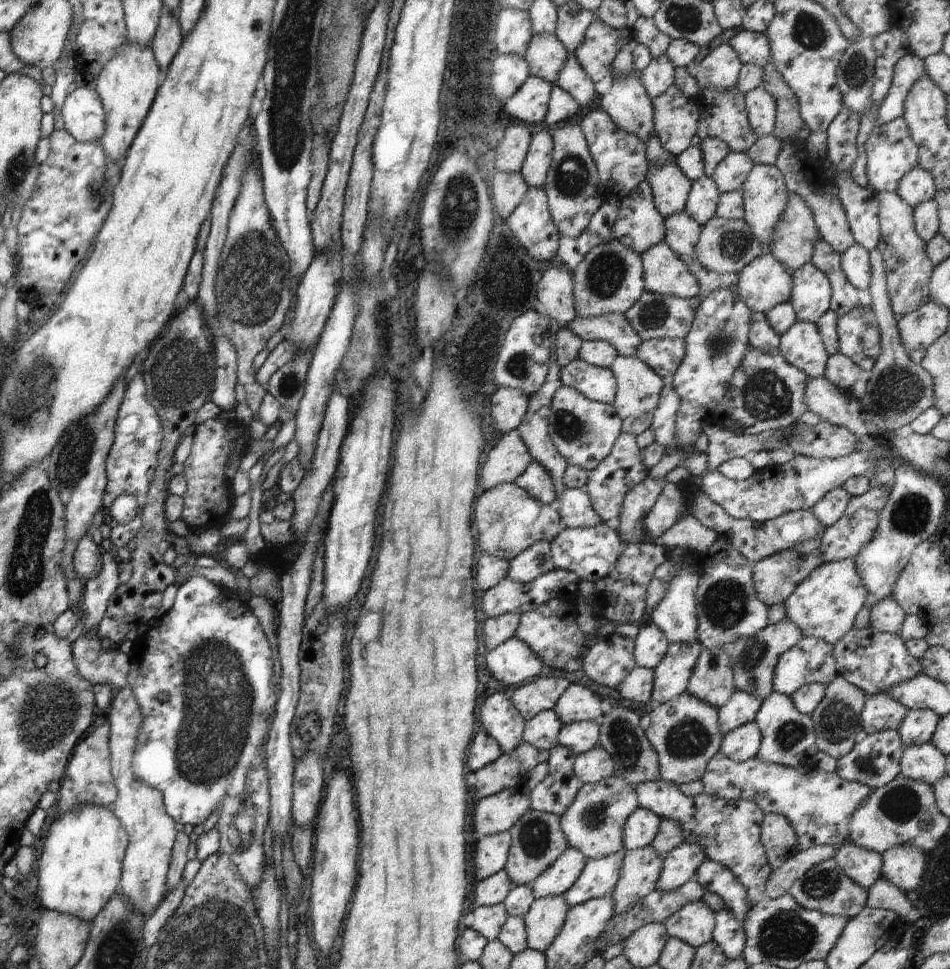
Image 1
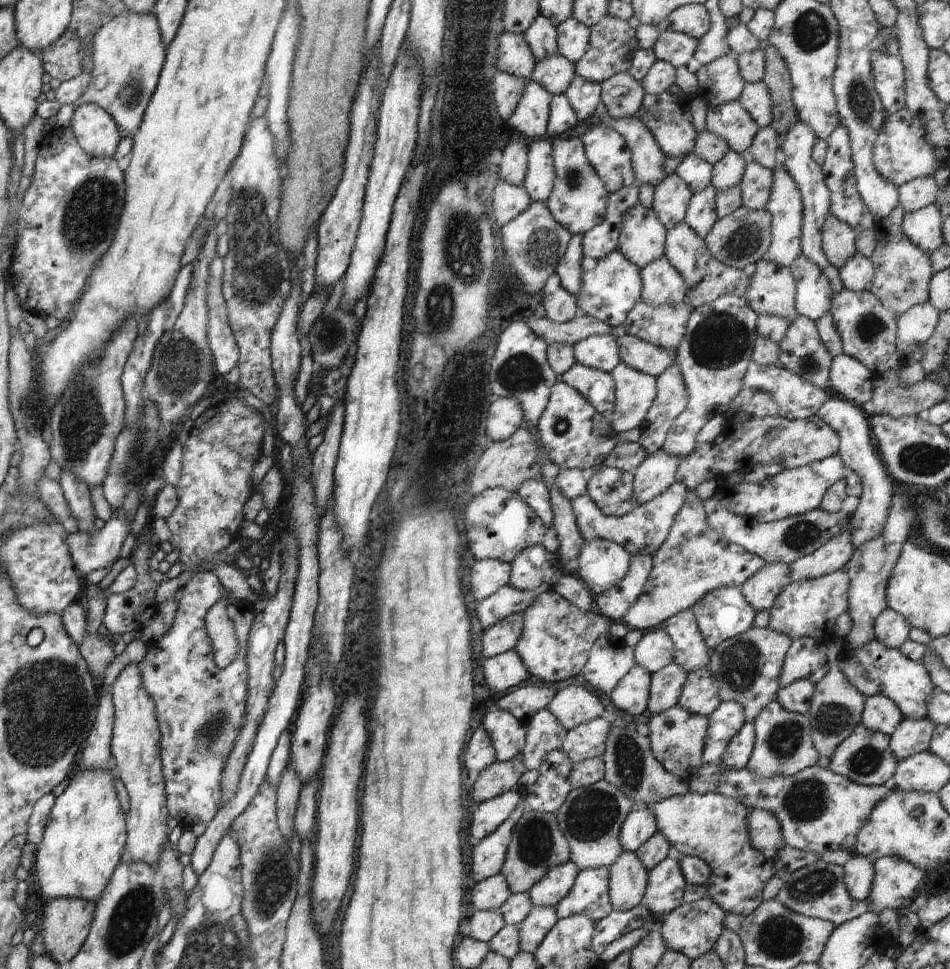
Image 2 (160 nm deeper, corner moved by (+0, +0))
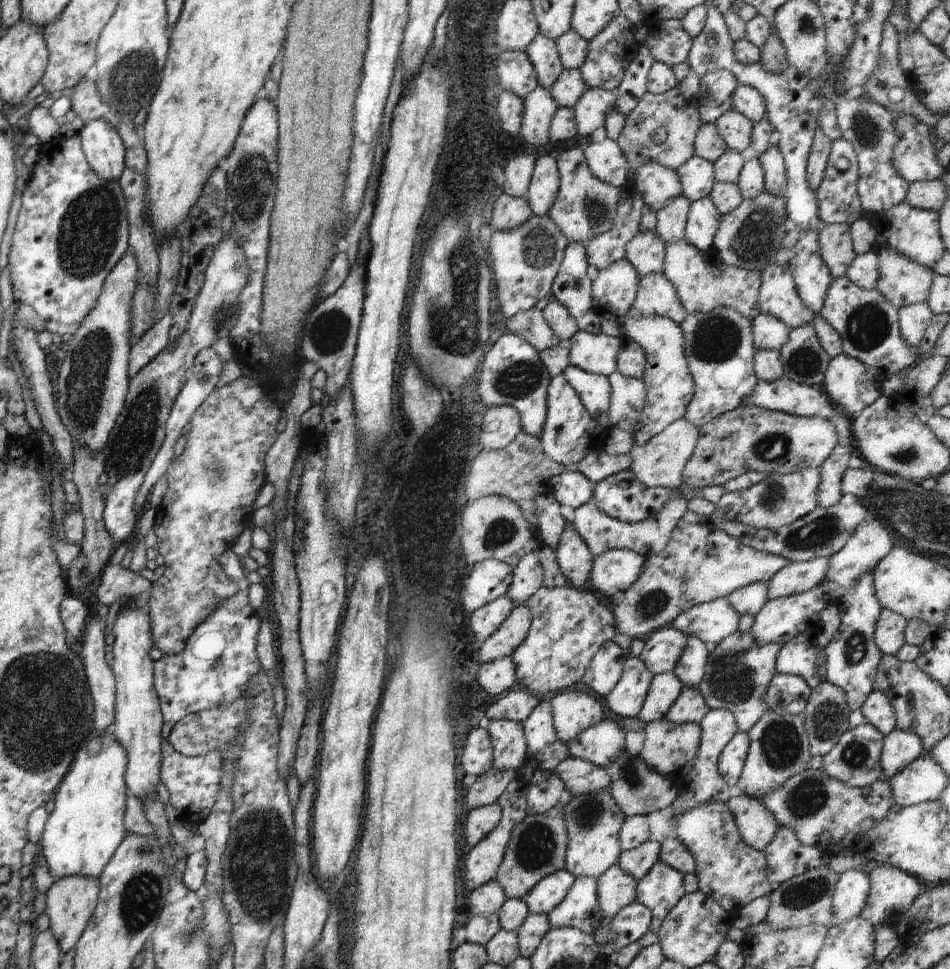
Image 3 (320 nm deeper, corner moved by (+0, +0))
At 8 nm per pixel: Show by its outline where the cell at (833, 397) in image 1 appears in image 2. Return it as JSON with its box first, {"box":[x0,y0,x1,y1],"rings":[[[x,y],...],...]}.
{"box":[817,392,894,550],"rings":[[[829,392],[826,402],[820,407],[817,415],[824,423],[829,424],[839,436],[840,458],[843,464],[851,468],[860,477],[863,493],[860,496],[856,511],[851,515],[851,542],[854,550],[883,533],[885,522],[891,507],[894,480],[887,471],[886,463],[881,459],[877,446],[871,436],[866,413],[854,402]]]}

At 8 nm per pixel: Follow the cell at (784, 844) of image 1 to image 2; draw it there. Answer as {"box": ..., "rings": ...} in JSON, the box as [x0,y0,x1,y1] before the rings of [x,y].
{"box":[747,809,786,862],"rings":[[[751,809],[747,816],[750,844],[770,862],[786,845],[780,821],[771,812]]]}

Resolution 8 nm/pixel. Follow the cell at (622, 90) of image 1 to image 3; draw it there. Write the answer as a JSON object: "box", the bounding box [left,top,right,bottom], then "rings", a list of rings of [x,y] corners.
{"box":[630,162,682,213],"rings":[[[646,162],[636,171],[630,173],[635,174],[634,184],[638,194],[642,195],[645,209],[650,209],[652,212],[657,213],[661,208],[666,206],[666,203],[673,201],[675,197],[679,197],[682,194],[678,173],[661,164]]]}

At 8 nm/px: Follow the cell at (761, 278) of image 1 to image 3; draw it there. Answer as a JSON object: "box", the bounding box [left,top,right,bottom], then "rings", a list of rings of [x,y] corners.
{"box":[758,264,817,329],"rings":[[[776,264],[761,272],[758,304],[762,313],[775,316],[791,329],[812,325],[817,317],[800,298],[790,273]]]}

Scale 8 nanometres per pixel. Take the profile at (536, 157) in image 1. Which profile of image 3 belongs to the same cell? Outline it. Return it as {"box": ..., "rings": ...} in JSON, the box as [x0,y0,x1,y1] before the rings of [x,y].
{"box":[527,156,559,216],"rings":[[[540,156],[535,162],[527,192],[530,210],[536,216],[544,216],[554,204],[559,191],[557,160],[552,156]]]}

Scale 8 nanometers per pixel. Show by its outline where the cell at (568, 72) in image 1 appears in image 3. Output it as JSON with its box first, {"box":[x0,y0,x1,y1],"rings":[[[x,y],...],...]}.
{"box":[573,88,616,136],"rings":[[[587,88],[573,108],[578,136],[591,136],[596,128],[604,125],[607,116],[613,113],[616,101],[615,91]]]}

